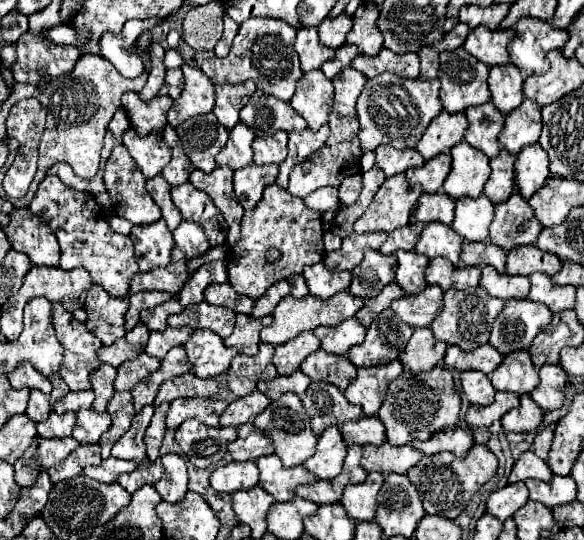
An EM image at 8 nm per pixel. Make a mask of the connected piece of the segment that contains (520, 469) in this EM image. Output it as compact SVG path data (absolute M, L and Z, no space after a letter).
M523 452L521 458L513 464L513 470L509 474L509 482L523 482L527 478L537 478L537 480L543 480L543 482L551 482L553 478L553 472L551 468L539 460L533 452Z

